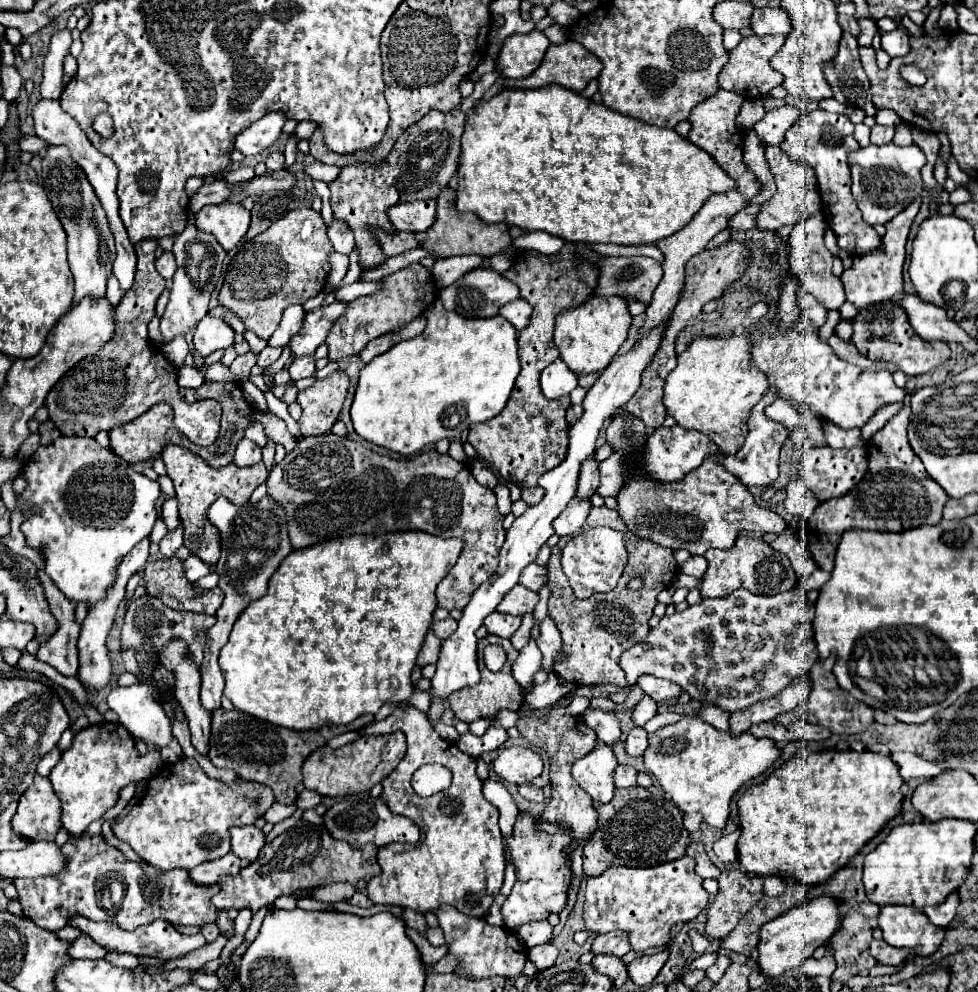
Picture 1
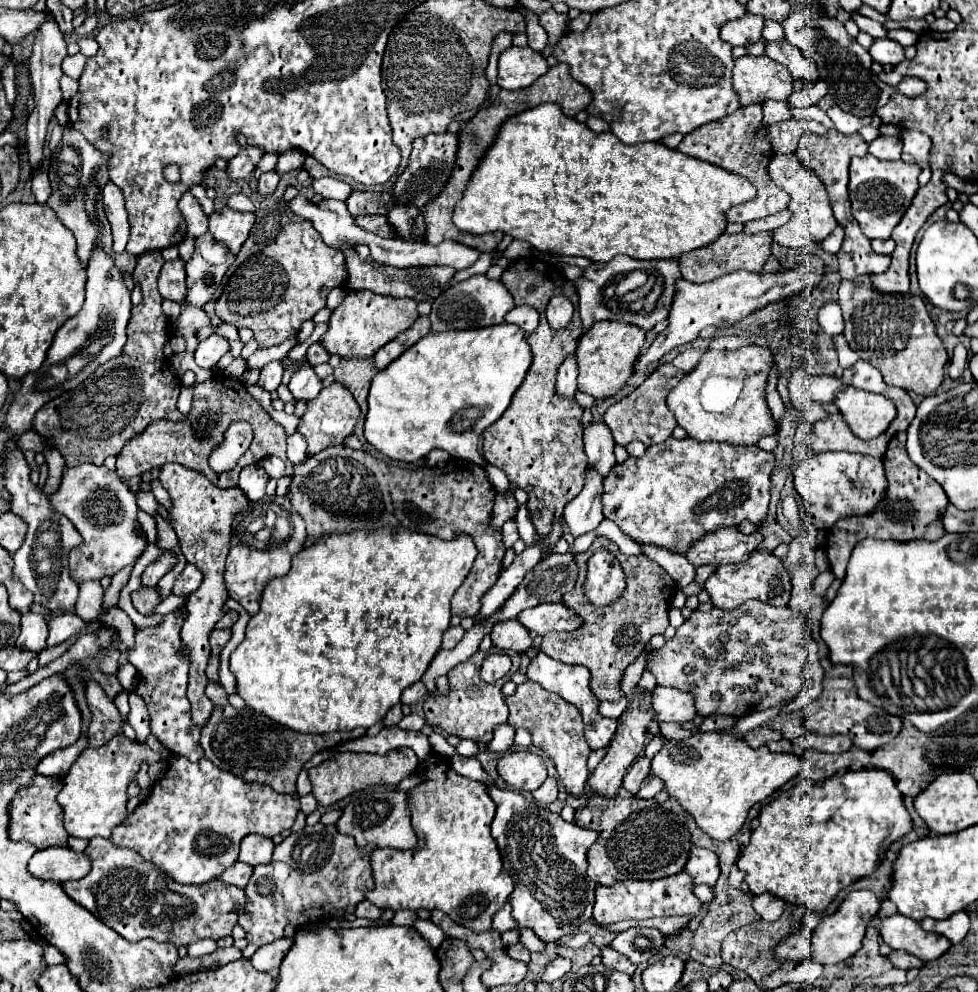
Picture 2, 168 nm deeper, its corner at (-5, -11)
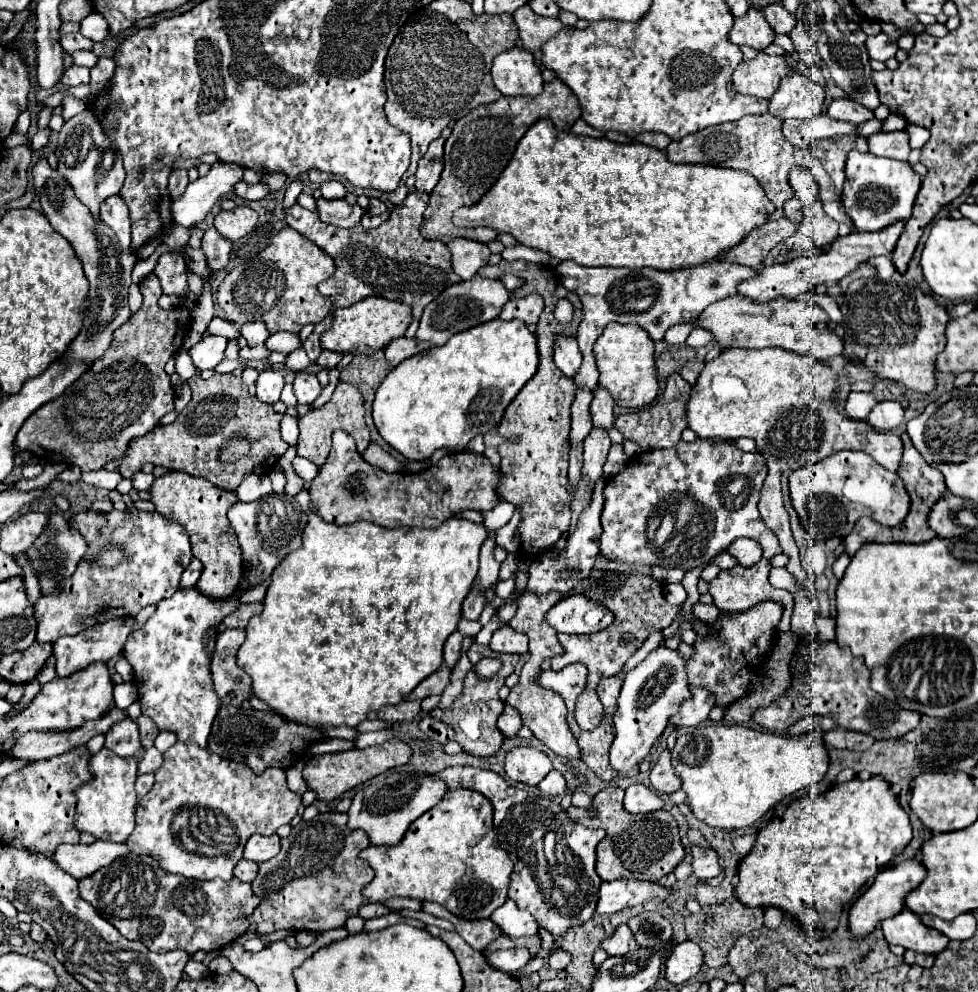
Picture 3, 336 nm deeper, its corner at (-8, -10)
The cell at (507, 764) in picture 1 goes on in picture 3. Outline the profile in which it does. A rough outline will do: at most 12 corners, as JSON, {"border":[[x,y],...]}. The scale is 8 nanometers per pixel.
{"border":[[534,746],[506,754],[514,782],[538,786],[552,762]]}

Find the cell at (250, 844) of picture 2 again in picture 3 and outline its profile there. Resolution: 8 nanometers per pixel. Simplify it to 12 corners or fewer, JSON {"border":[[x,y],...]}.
{"border":[[250,836],[244,858],[266,862],[280,852],[278,836]]}

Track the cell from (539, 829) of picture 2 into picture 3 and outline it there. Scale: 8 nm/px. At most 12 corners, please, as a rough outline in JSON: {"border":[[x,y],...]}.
{"border":[[492,770],[434,780],[494,806],[508,898],[552,934],[588,922],[606,836]]}

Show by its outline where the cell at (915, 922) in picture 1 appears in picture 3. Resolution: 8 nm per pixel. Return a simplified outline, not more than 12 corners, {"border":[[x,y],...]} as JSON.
{"border":[[908,908],[882,922],[888,944],[940,954],[948,938]]}

